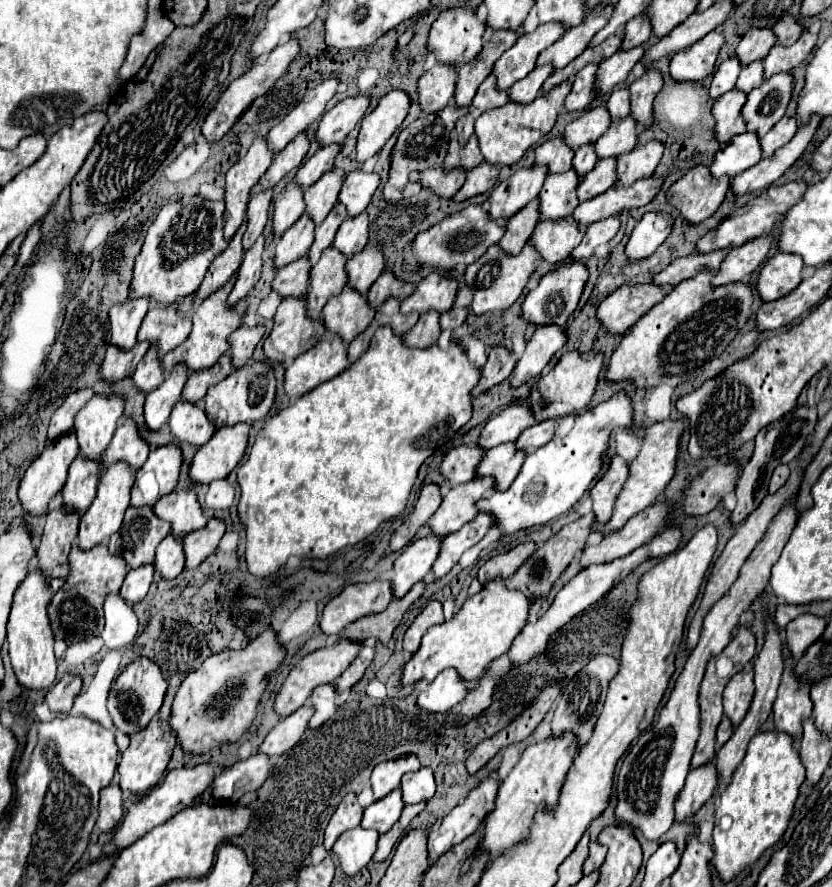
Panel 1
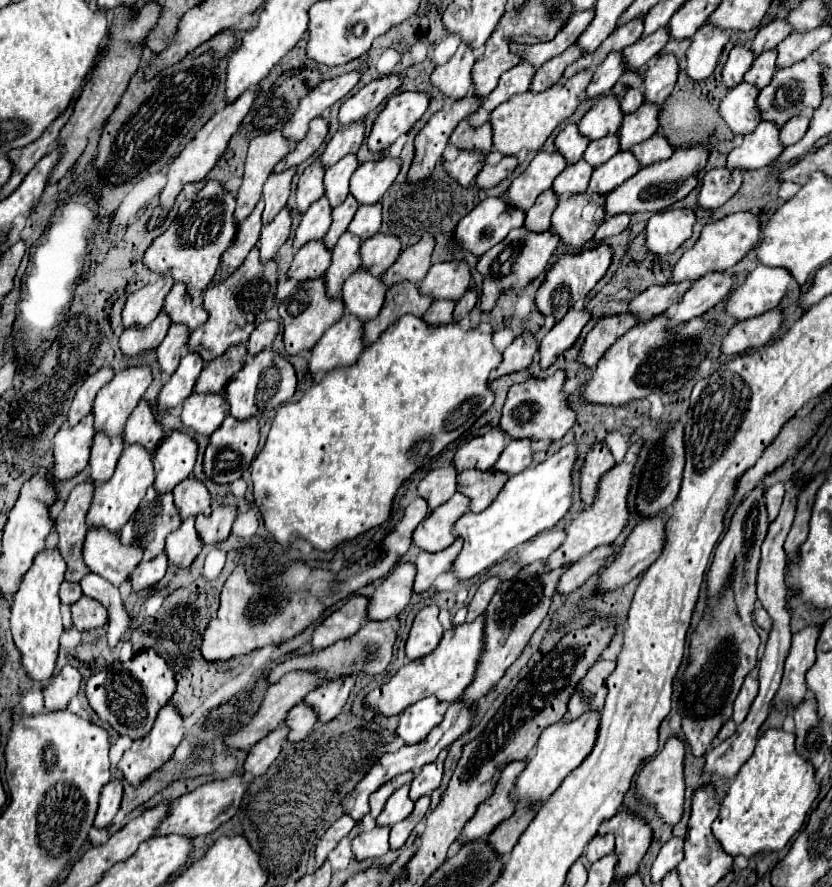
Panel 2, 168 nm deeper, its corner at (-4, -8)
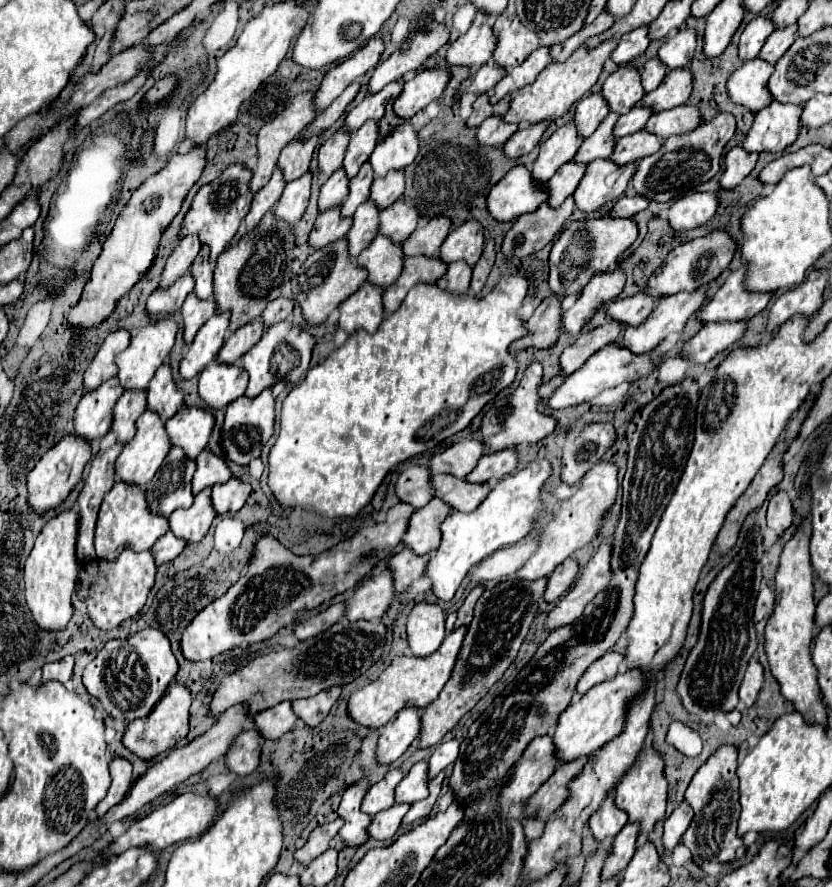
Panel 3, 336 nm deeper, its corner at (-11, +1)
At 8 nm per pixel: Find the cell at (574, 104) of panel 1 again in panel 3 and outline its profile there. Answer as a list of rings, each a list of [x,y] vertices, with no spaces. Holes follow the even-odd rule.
[[[638,27],[638,29],[622,35],[618,41],[618,47],[612,53],[612,61],[616,65],[626,65],[626,63],[634,61],[640,53],[644,53],[646,47],[650,45],[650,37],[646,35],[646,31],[648,31],[648,27],[644,27],[644,29]]]

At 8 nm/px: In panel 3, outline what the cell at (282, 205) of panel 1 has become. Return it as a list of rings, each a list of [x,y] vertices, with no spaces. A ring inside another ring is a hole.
[[[338,129],[328,141],[322,143],[318,151],[318,167],[322,177],[330,177],[338,169],[338,165],[342,165],[348,141],[350,141],[350,131]]]

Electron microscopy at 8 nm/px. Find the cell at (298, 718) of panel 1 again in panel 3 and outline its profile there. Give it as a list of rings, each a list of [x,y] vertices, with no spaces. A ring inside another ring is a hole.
[[[256,729],[244,731],[238,737],[234,737],[230,749],[224,755],[226,767],[240,777],[256,771],[256,767],[260,763],[260,743],[262,741],[264,739],[260,737],[260,733]]]

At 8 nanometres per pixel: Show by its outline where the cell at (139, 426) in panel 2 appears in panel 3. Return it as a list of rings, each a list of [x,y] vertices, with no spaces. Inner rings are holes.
[[[164,363],[154,379],[148,385],[148,409],[158,413],[162,417],[162,421],[170,419],[178,407],[184,405],[182,399],[182,391],[178,389],[174,377],[172,377],[172,369],[168,363]]]

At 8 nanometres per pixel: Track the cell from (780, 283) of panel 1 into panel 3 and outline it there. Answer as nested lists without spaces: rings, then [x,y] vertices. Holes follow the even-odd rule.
[[[744,269],[730,273],[710,301],[700,307],[696,319],[702,323],[744,321],[760,313],[768,305],[770,293],[748,293],[744,289],[744,273]]]

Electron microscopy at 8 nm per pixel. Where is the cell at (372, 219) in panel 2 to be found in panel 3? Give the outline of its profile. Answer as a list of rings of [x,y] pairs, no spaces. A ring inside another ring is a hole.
[[[390,171],[384,179],[374,179],[372,183],[372,195],[370,199],[376,203],[378,209],[390,207],[396,199],[400,199],[404,193],[404,171]]]

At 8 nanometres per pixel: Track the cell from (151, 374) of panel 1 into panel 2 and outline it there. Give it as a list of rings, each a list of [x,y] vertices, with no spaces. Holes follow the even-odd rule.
[[[173,324],[165,336],[165,340],[157,348],[157,364],[161,370],[167,370],[167,376],[171,376],[181,360],[181,354],[185,352],[185,344],[189,338],[189,330],[183,324]]]

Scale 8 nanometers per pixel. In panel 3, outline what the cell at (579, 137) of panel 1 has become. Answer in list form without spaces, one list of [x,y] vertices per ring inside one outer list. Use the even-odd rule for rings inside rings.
[[[634,63],[618,65],[618,69],[606,79],[602,95],[614,113],[628,113],[634,105],[640,103],[644,89],[640,85],[640,71]]]

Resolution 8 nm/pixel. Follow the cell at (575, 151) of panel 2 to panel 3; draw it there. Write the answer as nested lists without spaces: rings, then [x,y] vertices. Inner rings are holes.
[[[592,93],[588,97],[584,97],[578,107],[576,107],[576,115],[574,115],[574,123],[578,127],[578,133],[582,137],[588,137],[596,131],[596,127],[600,125],[600,121],[608,115],[608,107],[606,101],[602,99],[600,93]]]

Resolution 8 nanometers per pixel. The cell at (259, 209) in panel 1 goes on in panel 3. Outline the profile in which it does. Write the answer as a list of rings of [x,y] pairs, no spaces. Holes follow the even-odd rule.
[[[318,135],[310,139],[292,139],[284,147],[284,151],[280,153],[278,167],[284,171],[286,181],[294,181],[308,171],[316,145],[318,145]]]

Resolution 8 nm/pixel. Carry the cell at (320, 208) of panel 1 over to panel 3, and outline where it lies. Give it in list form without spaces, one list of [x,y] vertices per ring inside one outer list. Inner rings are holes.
[[[374,119],[366,121],[358,131],[352,133],[352,139],[344,157],[344,169],[348,179],[352,179],[358,173],[360,165],[368,161],[376,143],[378,143],[378,121]]]

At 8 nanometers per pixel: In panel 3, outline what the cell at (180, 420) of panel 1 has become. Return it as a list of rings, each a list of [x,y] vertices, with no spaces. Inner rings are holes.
[[[212,361],[206,365],[206,369],[200,373],[200,385],[198,385],[200,397],[204,403],[212,409],[224,409],[228,403],[244,395],[246,391],[246,371],[234,365]]]

